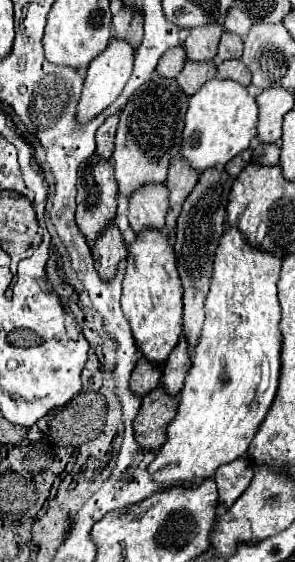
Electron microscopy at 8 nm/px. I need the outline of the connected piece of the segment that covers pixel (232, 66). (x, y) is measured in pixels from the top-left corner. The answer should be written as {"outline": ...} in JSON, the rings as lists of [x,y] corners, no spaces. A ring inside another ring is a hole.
{"outline":[[[239,59],[219,63],[217,75],[219,75],[221,79],[233,79],[233,81],[241,83],[243,87],[249,87],[249,83],[251,83],[251,73],[249,73],[249,69],[247,69]]]}

